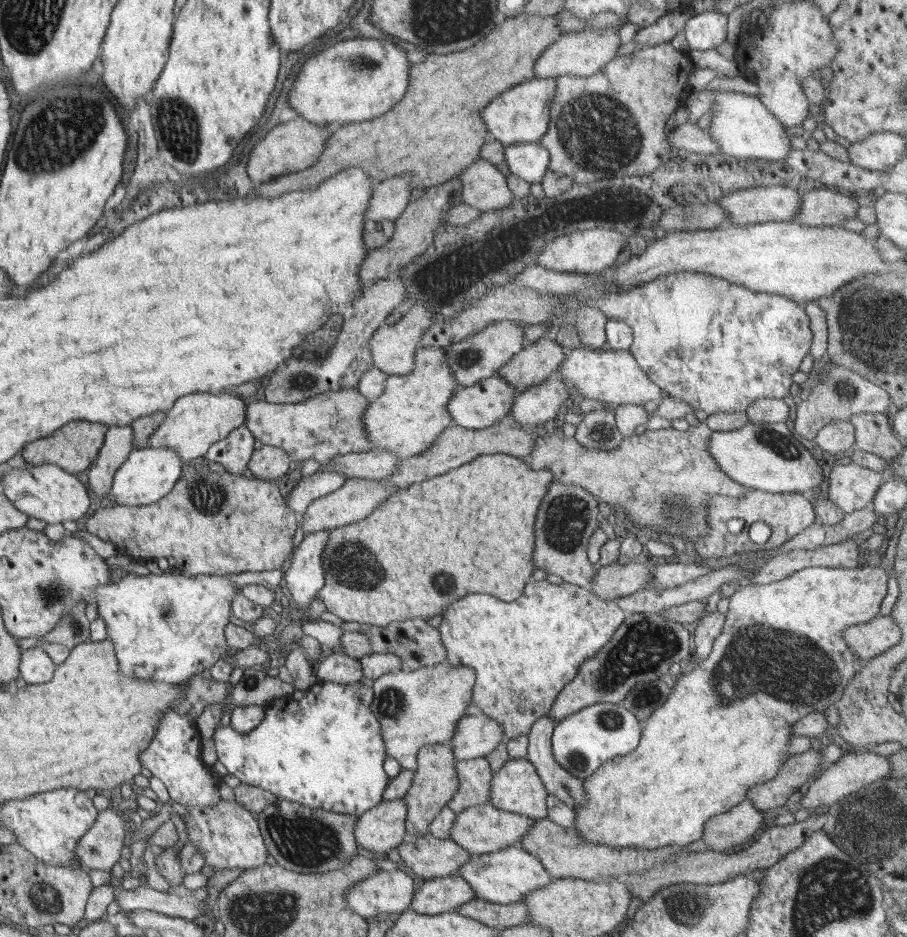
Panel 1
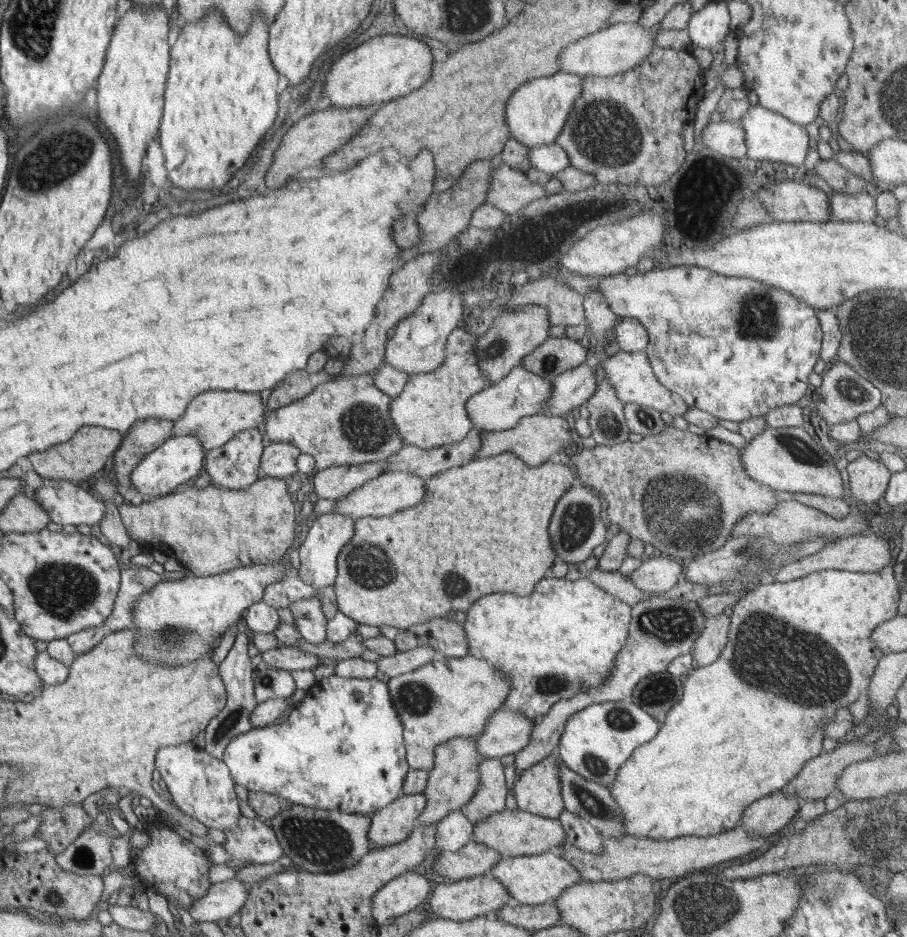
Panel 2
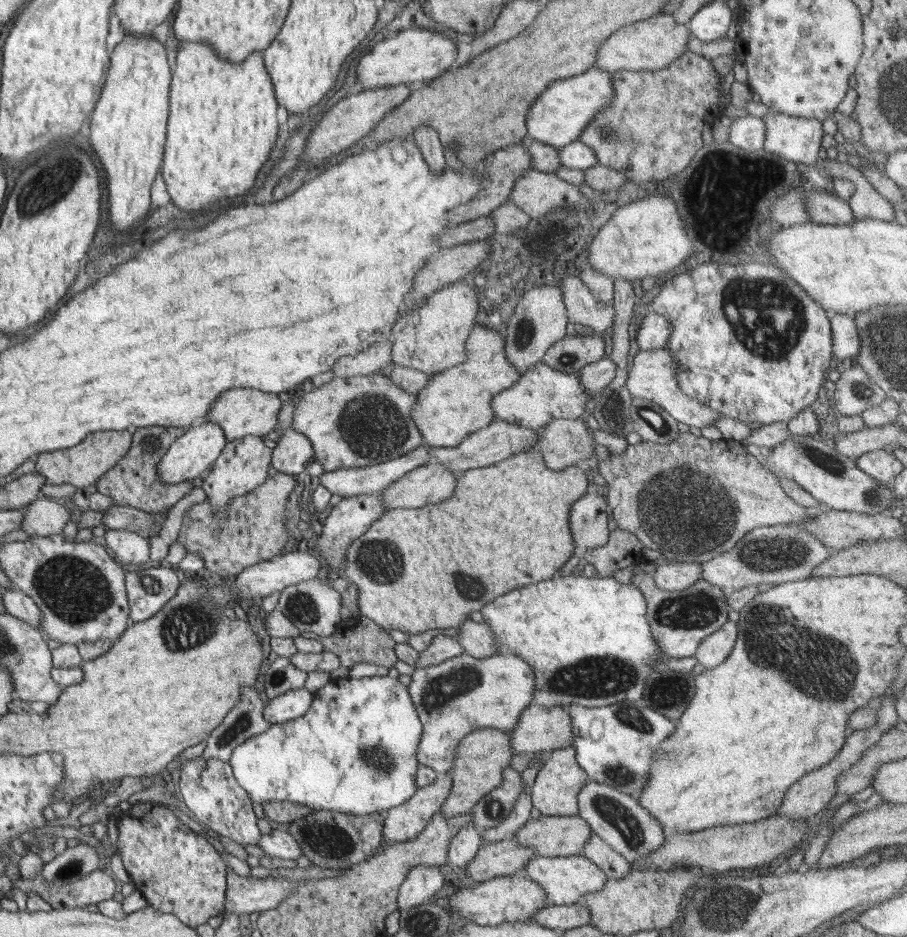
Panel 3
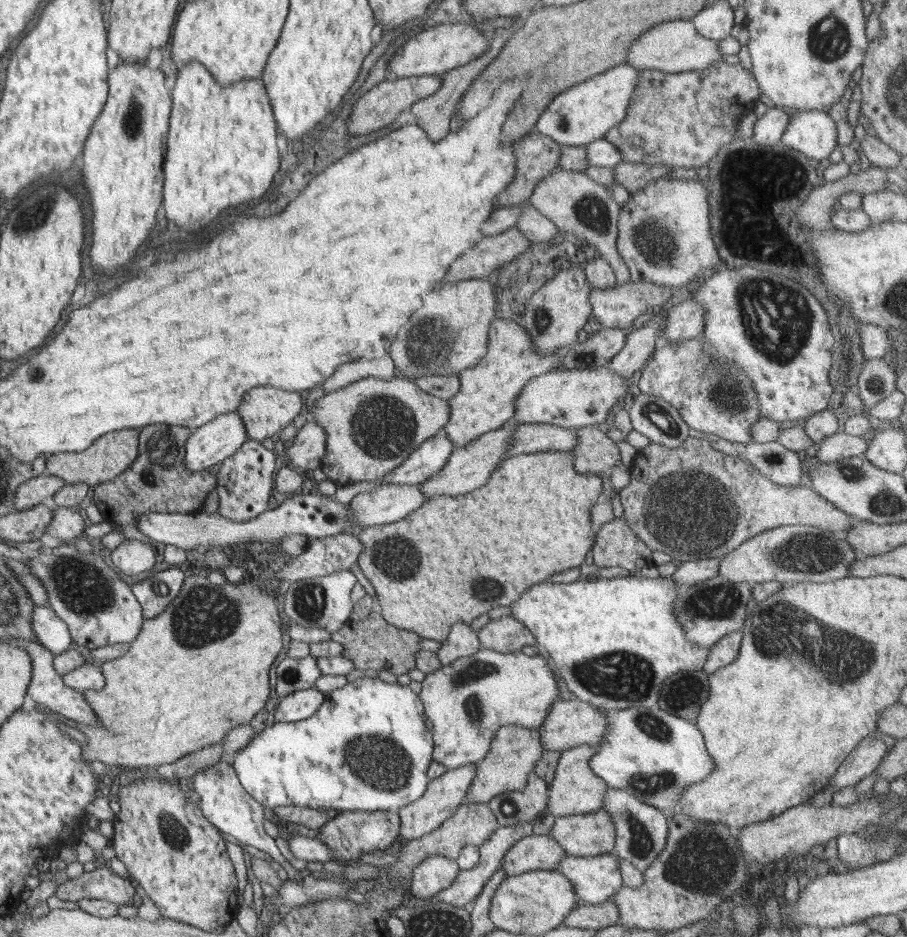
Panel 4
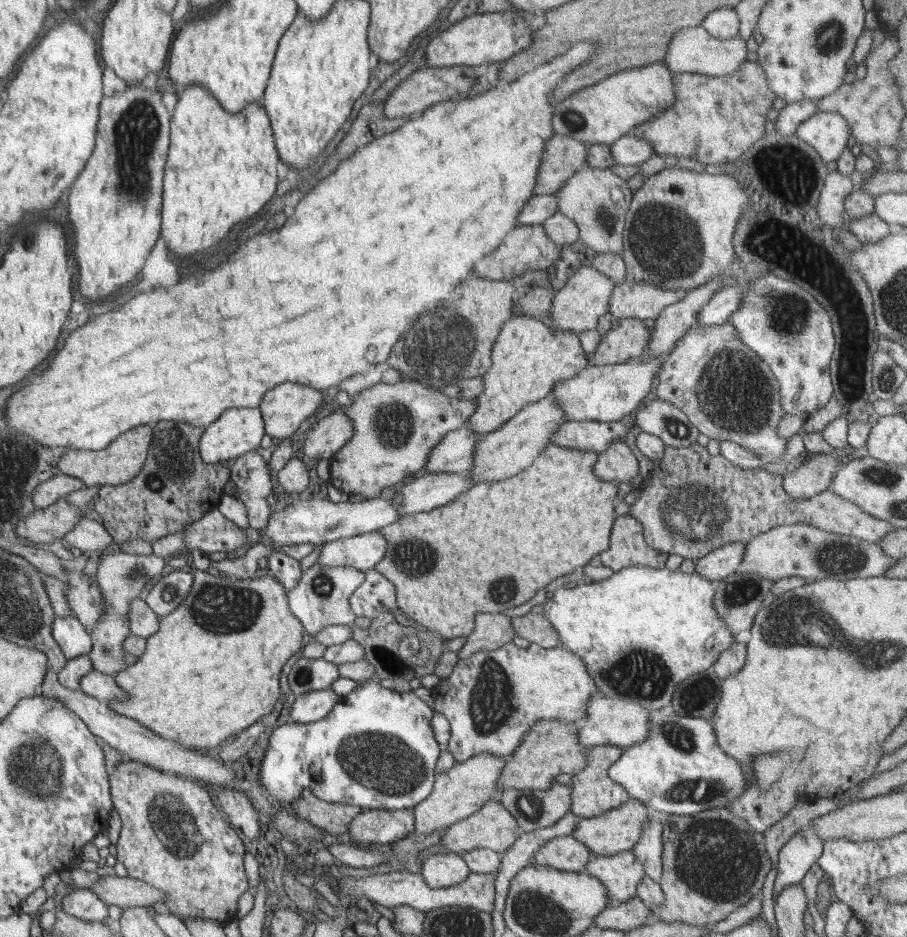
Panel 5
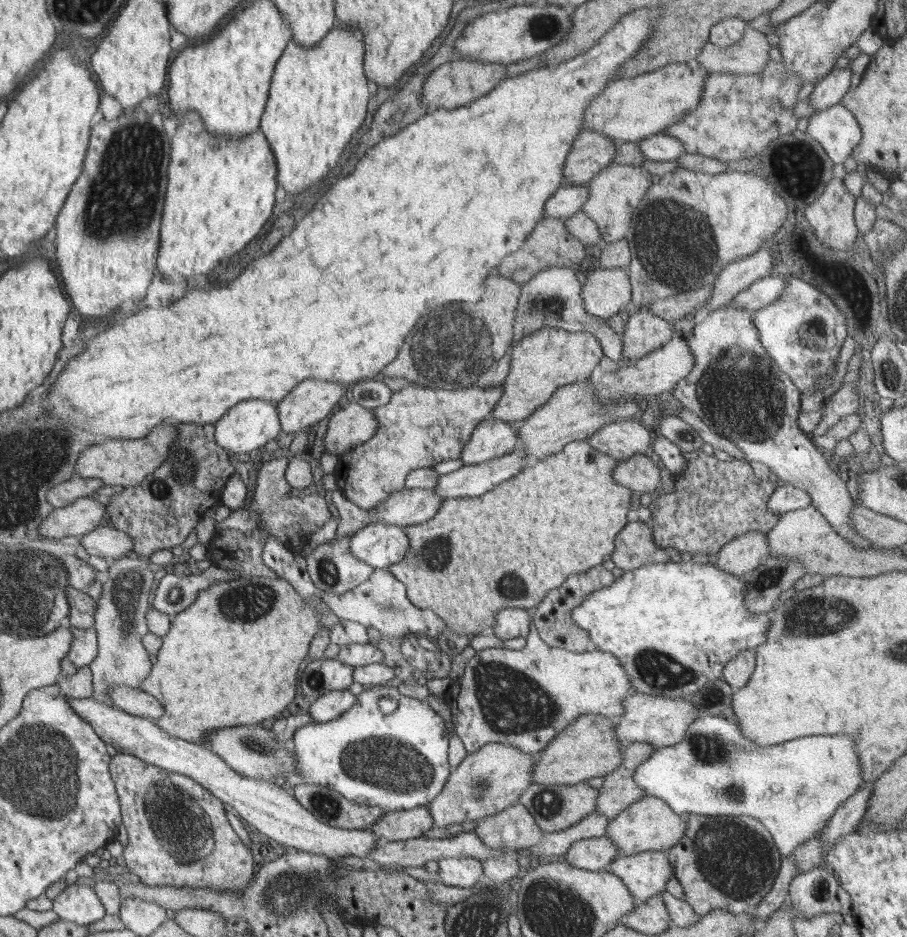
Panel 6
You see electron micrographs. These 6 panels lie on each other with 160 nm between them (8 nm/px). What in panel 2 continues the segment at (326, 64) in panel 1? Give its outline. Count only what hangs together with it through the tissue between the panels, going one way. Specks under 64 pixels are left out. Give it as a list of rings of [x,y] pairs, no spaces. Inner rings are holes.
[[[388,34],[374,36],[332,62],[324,79],[323,98],[330,100],[330,107],[348,110],[370,108],[382,102],[400,100],[429,81],[433,74],[434,56],[426,43],[411,36]]]

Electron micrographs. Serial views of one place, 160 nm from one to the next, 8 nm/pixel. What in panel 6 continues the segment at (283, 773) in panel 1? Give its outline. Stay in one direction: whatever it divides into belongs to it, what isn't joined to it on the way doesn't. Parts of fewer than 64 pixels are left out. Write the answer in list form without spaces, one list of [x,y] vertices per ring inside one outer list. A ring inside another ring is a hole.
[[[367,687],[356,696],[356,705],[344,711],[342,717],[330,722],[307,723],[294,733],[298,782],[334,790],[349,801],[362,806],[379,806],[385,812],[428,805],[442,792],[450,776],[447,728],[446,720],[430,708],[429,699],[402,696],[396,687]],[[384,697],[397,700],[398,707],[393,714],[381,712],[378,702]]]

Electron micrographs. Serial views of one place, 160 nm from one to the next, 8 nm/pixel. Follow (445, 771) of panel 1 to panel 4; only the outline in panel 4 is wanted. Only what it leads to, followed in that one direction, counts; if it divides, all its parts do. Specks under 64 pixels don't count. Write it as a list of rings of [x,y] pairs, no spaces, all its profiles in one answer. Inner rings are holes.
[[[506,725],[498,729],[488,754],[477,762],[477,776],[466,793],[464,803],[488,803],[504,792],[520,790],[528,784],[528,775],[542,758],[545,748],[536,728]]]

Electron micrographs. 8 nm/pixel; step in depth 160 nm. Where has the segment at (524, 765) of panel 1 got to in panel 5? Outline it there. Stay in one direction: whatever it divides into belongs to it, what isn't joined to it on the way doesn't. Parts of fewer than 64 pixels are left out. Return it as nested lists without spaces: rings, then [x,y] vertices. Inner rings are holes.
[[[600,745],[590,747],[587,754],[587,766],[574,772],[574,783],[568,785],[571,788],[571,812],[578,818],[590,818],[604,814],[607,810],[618,808],[624,804],[630,796],[629,792],[619,785],[607,774],[607,770],[612,766],[623,753],[621,747],[614,745]]]

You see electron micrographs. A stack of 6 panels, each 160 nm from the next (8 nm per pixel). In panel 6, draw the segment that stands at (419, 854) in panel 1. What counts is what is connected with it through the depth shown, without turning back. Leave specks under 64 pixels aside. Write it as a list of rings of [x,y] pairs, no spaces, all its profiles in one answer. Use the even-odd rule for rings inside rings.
[[[596,837],[574,843],[559,859],[566,860],[576,868],[604,871],[610,868],[619,855],[618,846],[614,846],[614,842],[610,842],[608,837]]]

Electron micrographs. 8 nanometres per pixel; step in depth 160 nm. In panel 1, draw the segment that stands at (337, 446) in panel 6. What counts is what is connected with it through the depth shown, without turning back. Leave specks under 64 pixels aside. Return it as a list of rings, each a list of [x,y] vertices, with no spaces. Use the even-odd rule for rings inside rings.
[[[263,445],[256,449],[248,463],[248,475],[265,481],[282,478],[288,472],[289,454],[280,447]]]

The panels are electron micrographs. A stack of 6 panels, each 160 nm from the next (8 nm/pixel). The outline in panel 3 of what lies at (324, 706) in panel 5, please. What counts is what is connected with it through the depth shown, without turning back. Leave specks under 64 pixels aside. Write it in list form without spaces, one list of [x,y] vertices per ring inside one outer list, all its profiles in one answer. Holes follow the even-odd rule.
[[[305,687],[290,690],[270,699],[262,716],[272,725],[302,717],[309,713],[315,699],[316,696]]]

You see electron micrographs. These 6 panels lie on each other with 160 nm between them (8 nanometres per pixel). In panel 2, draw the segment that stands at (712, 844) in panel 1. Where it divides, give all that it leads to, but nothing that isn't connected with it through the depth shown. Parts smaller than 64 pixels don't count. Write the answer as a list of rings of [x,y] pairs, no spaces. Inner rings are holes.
[[[782,791],[772,793],[753,802],[744,811],[736,827],[742,827],[744,831],[755,835],[775,837],[790,821],[794,822],[803,800]]]

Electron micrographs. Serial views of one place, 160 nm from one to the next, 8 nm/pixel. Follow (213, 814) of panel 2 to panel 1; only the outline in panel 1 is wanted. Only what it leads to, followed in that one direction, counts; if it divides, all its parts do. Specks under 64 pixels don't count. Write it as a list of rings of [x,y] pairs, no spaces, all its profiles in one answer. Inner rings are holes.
[[[174,707],[167,710],[165,716],[159,720],[157,733],[148,748],[141,752],[141,763],[152,776],[160,778],[166,786],[172,802],[194,806],[214,806],[220,798],[220,776],[214,770],[206,770],[200,758],[200,734],[192,726],[190,715],[182,715]]]

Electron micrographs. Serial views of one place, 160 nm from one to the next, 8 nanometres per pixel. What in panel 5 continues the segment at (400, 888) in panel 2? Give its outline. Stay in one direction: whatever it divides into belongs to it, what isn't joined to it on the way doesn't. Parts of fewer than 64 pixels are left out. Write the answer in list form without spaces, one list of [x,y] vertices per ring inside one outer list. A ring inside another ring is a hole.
[[[458,853],[435,854],[423,860],[423,879],[428,887],[446,888],[464,882],[471,873]]]

